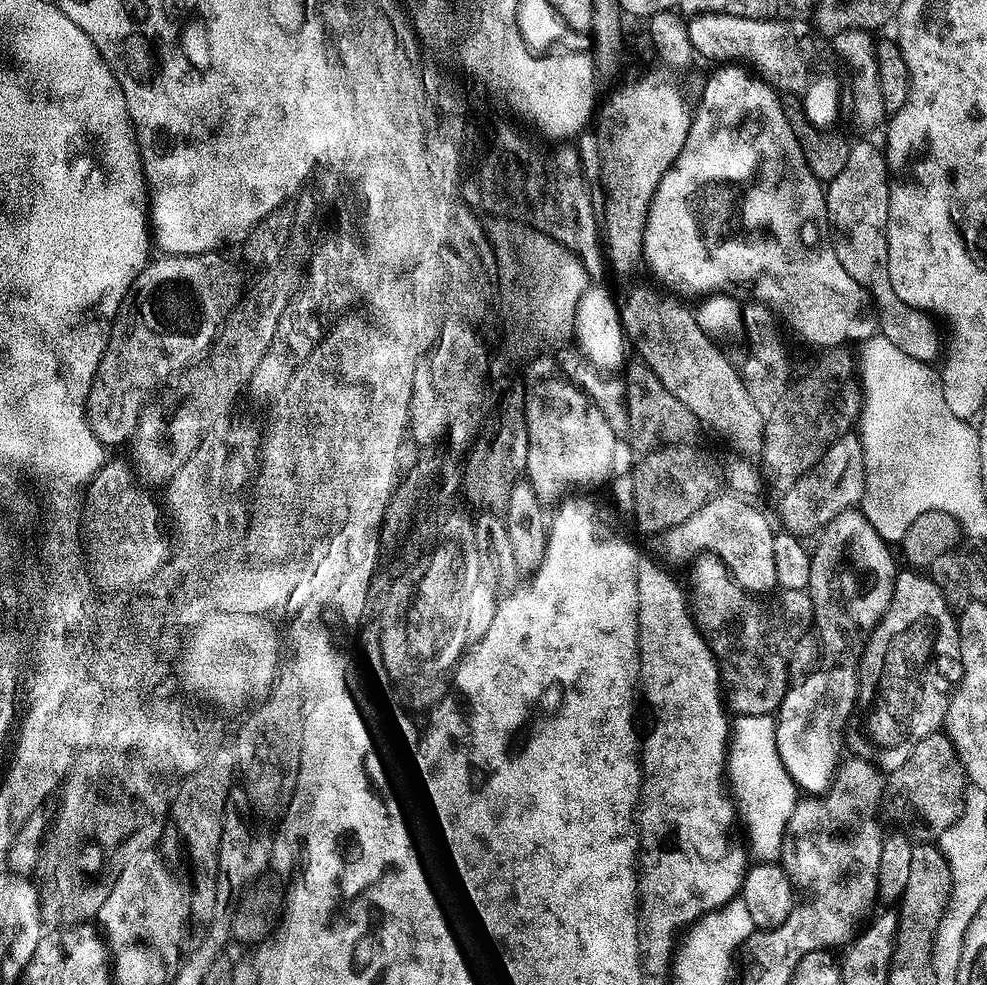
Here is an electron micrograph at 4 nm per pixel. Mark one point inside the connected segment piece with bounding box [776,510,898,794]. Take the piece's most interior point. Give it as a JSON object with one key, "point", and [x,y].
{"point":[853,573]}

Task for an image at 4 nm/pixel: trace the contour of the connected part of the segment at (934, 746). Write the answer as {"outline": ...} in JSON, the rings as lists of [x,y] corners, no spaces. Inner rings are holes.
{"outline":[[[943,731],[930,734],[914,746],[914,754],[887,777],[890,800],[908,807],[908,824],[916,831],[915,839],[928,842],[939,838],[962,814],[966,777],[962,762],[956,756],[952,740]]]}

